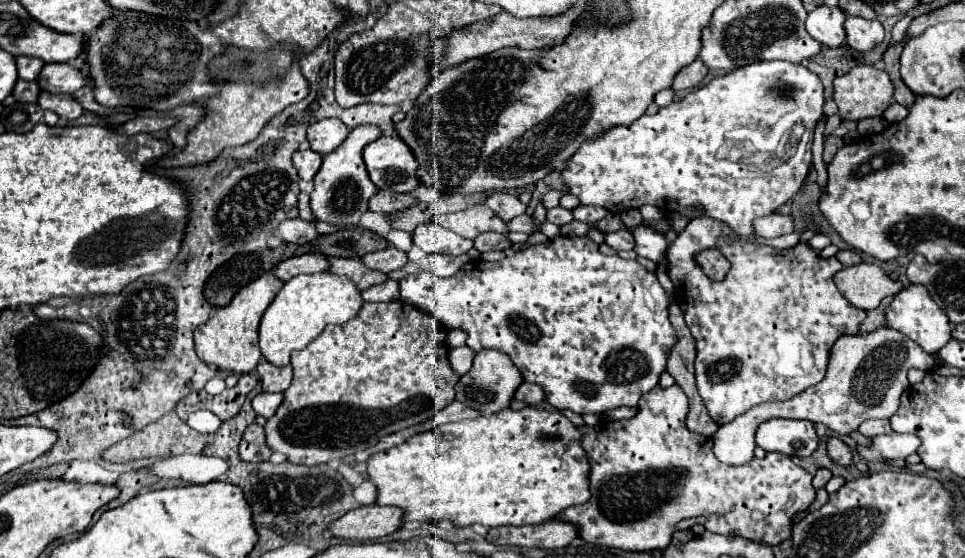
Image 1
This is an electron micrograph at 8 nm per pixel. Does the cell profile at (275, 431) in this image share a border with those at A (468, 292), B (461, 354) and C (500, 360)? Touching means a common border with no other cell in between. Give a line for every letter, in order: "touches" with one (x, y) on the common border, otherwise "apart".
A: touches (426, 313)
B: touches (451, 366)
C: touches (455, 386)

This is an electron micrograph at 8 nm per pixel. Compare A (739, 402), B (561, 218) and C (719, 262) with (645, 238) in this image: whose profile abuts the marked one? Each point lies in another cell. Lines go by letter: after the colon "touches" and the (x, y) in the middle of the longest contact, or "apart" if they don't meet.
A: touches (666, 252)
B: apart
C: apart

